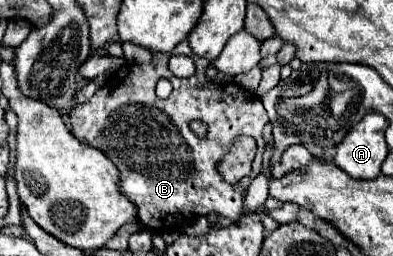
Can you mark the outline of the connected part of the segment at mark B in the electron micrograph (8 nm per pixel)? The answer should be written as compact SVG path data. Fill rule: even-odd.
M186 39L174 47L174 55L188 55L196 65L196 73L188 79L180 79L172 75L172 71L168 69L168 59L172 57L172 53L154 53L154 61L148 65L136 65L136 63L122 65L116 71L118 73L116 85L106 83L94 93L90 101L86 101L84 105L78 105L74 111L68 113L72 123L72 133L76 135L76 139L86 141L88 145L100 149L118 167L120 191L138 207L138 221L144 227L156 229L156 231L168 231L172 227L182 227L190 219L190 215L208 215L212 211L216 211L220 217L236 221L242 211L244 193L250 181L260 173L260 167L262 167L262 153L264 153L262 129L268 123L268 115L260 99L254 97L250 91L238 87L236 83L232 87L228 83L220 85L210 81L206 77L206 67L210 65L210 61L194 55ZM160 77L170 79L170 83L174 85L172 95L168 99L148 99L148 93L150 95L154 93L156 81ZM196 119L208 125L206 137L198 137L190 129L190 123ZM238 135L250 135L256 139L258 159L254 159L252 163L252 173L246 179L242 179L238 187L230 187L230 183L226 183L226 179L218 175L218 159L226 155L226 147L230 147L230 143L234 143Z

